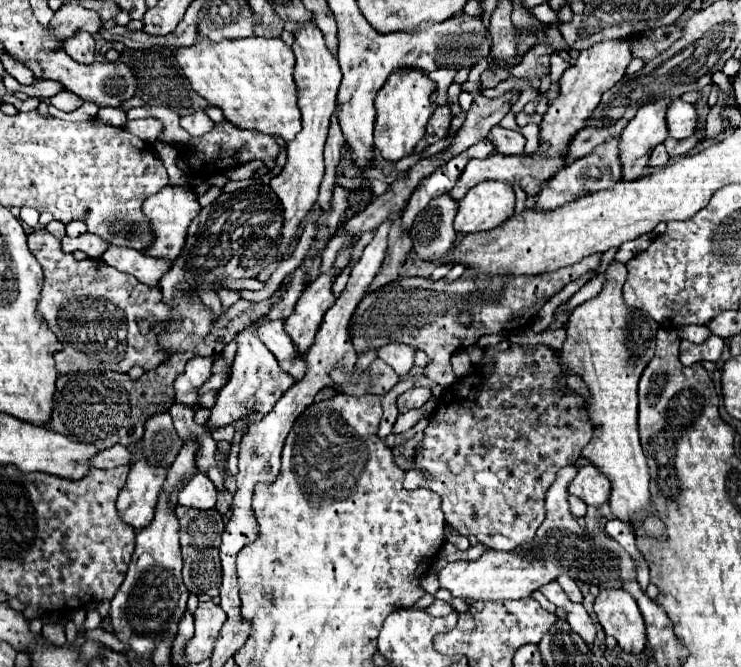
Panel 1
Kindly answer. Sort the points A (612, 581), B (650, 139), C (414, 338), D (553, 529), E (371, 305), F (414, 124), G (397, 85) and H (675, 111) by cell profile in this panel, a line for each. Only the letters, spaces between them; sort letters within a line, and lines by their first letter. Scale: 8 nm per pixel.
A D
B
C E
F G
H

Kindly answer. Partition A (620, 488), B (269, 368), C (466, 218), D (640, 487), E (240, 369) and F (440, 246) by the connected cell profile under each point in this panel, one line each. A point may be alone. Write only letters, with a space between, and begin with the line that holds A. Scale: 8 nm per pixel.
A D
B E
C
F

